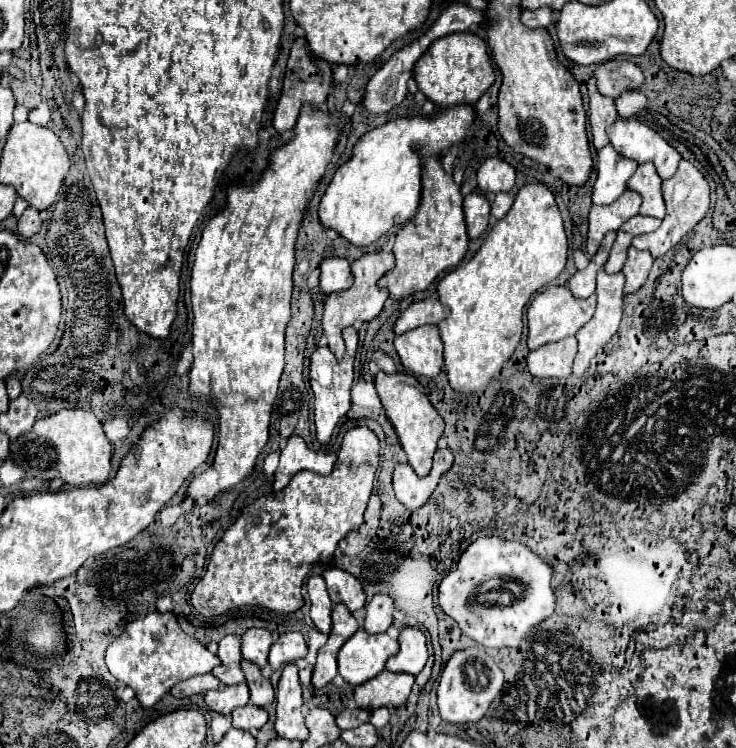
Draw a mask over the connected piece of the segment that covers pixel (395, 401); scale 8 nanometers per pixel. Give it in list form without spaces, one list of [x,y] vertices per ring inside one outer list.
[[[377,373],[375,375],[375,387],[377,387],[379,399],[381,399],[381,403],[387,411],[387,417],[391,419],[391,423],[393,423],[397,435],[399,435],[403,451],[407,453],[409,465],[415,469],[415,473],[419,477],[427,477],[429,471],[431,471],[433,455],[437,451],[437,441],[443,437],[443,431],[445,431],[443,417],[431,405],[431,401],[423,393],[421,383],[413,375],[407,375],[407,373],[393,373],[393,375]]]

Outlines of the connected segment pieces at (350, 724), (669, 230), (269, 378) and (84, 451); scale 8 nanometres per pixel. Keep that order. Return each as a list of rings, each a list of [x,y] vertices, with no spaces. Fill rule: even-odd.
[[[351,707],[351,709],[343,709],[343,711],[337,715],[337,725],[345,731],[345,729],[355,729],[355,727],[369,722],[369,719],[370,710]]]
[[[681,161],[679,163],[679,169],[677,173],[663,181],[663,195],[665,195],[665,205],[667,205],[667,215],[661,223],[661,227],[653,233],[647,233],[647,235],[639,235],[633,239],[633,247],[639,249],[639,251],[645,251],[649,249],[653,257],[663,257],[671,247],[675,247],[707,213],[709,209],[709,203],[711,203],[711,187],[709,187],[709,181],[705,179],[705,175],[689,161]]]
[[[303,107],[301,115],[299,115],[299,121],[295,125],[295,137],[283,145],[281,149],[277,149],[273,155],[271,155],[271,165],[269,169],[265,169],[263,177],[259,183],[255,183],[253,187],[239,187],[239,185],[233,185],[229,187],[227,191],[227,207],[215,215],[203,229],[203,235],[201,235],[201,243],[195,251],[195,263],[193,263],[193,271],[191,271],[191,303],[193,303],[193,365],[191,365],[191,371],[189,371],[189,379],[191,379],[191,385],[189,385],[189,393],[191,397],[207,397],[215,411],[217,411],[217,419],[219,419],[219,445],[217,445],[217,453],[215,453],[215,459],[213,459],[213,465],[203,471],[201,475],[197,475],[189,487],[187,487],[187,499],[191,499],[195,505],[205,505],[205,503],[213,503],[217,497],[221,497],[223,493],[227,493],[231,487],[235,487],[237,483],[245,481],[253,469],[255,469],[255,463],[257,463],[257,457],[259,453],[265,449],[267,441],[269,441],[269,423],[271,423],[271,411],[273,411],[273,403],[275,403],[275,397],[277,397],[277,391],[279,391],[279,379],[281,379],[281,373],[283,373],[283,367],[285,367],[285,327],[291,319],[291,309],[289,309],[289,301],[291,301],[291,289],[293,289],[293,265],[295,265],[295,241],[297,241],[297,233],[299,233],[299,225],[301,225],[301,219],[303,219],[303,207],[305,207],[305,201],[307,201],[307,191],[315,187],[315,183],[323,177],[333,153],[335,153],[335,147],[337,147],[337,137],[339,133],[347,127],[347,123],[343,119],[339,119],[337,115],[331,115],[327,113],[325,109],[313,109],[313,107]]]
[[[63,409],[39,419],[33,429],[11,443],[13,463],[23,467],[31,477],[63,479],[73,487],[103,485],[111,473],[113,445],[107,439],[101,421],[83,409]]]

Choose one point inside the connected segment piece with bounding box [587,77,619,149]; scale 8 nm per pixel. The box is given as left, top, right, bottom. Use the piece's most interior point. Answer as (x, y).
(602, 113)

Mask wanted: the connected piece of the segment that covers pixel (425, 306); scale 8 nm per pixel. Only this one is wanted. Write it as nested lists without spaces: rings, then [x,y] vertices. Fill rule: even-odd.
[[[429,297],[423,301],[413,303],[409,309],[405,309],[399,319],[395,321],[395,333],[405,333],[421,325],[437,325],[439,321],[449,317],[449,307],[445,307],[439,299]]]

